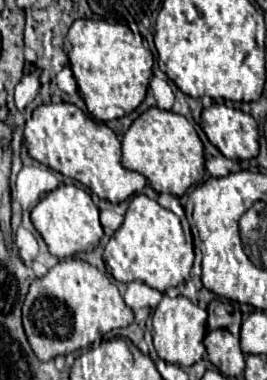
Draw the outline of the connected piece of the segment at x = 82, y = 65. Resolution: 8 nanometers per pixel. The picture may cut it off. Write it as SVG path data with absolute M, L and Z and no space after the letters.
M81 18L70 26L66 38L70 42L70 68L86 108L96 120L116 120L138 108L146 96L154 65L152 52L144 48L138 24L126 26L123 22Z

